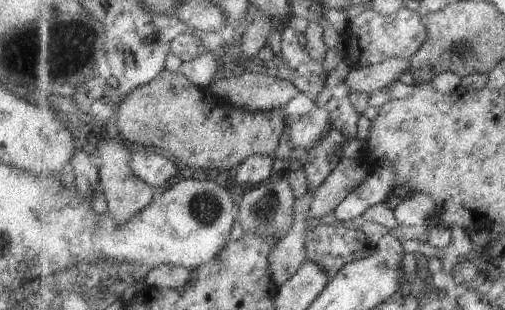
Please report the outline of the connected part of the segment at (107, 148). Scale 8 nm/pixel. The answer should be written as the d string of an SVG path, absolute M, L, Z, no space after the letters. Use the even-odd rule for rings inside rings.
M101 134L98 143L98 155L96 162L100 172L100 184L104 190L109 213L113 220L119 223L124 223L137 213L145 210L154 201L156 197L154 186L148 182L141 180L132 169L132 152L120 138L109 139Z

